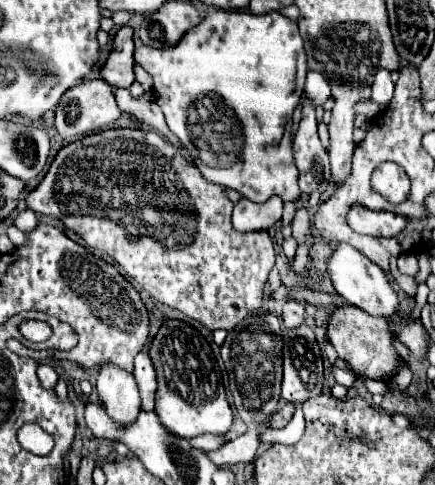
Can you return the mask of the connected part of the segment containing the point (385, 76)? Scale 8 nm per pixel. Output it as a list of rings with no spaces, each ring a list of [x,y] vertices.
[[[380,70],[372,84],[372,100],[376,104],[388,104],[392,100],[392,96],[394,96],[394,84],[390,80],[390,72]]]

